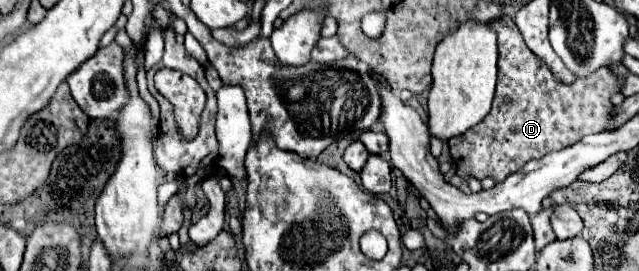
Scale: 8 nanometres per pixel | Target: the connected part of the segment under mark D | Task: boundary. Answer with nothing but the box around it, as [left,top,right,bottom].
[449,17,619,183]

